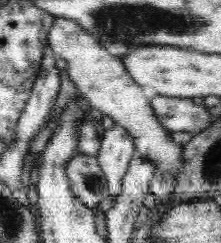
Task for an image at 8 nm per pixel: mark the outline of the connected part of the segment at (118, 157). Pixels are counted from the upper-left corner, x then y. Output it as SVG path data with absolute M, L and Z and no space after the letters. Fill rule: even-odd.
M120 126L105 131L100 138L97 160L107 177L108 194L118 196L130 162L136 159L133 137Z

